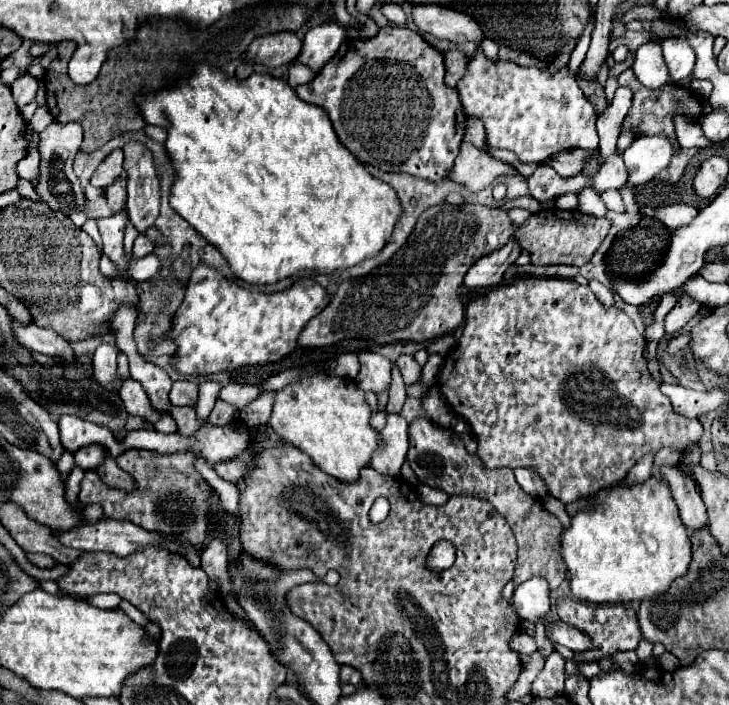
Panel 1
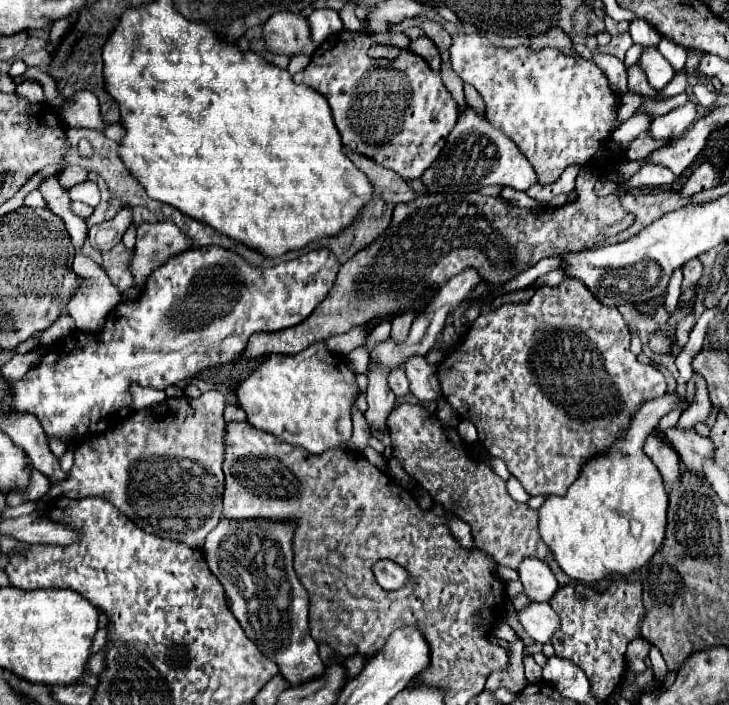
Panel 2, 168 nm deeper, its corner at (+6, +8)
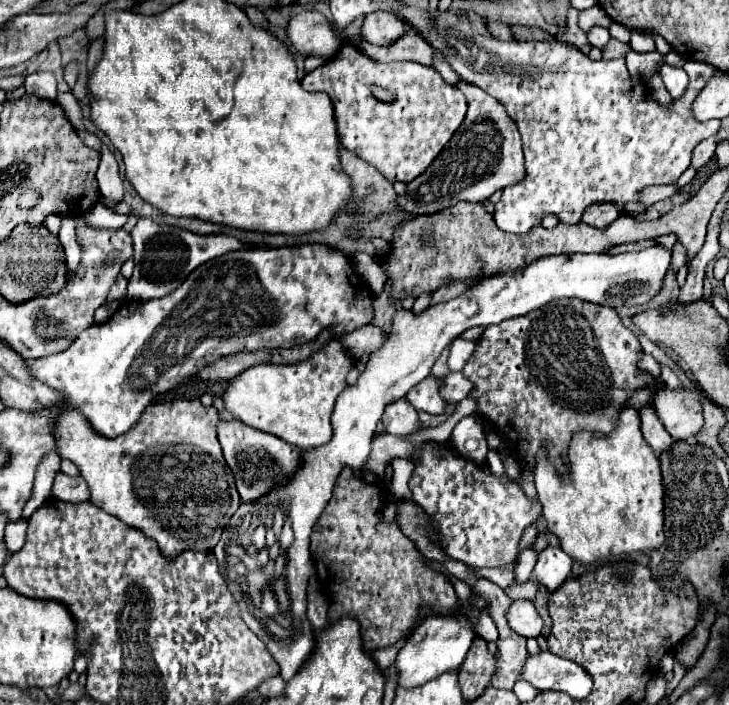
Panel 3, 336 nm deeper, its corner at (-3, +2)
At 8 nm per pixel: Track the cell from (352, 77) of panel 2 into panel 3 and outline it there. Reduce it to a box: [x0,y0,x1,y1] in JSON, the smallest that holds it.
[302,43,466,183]

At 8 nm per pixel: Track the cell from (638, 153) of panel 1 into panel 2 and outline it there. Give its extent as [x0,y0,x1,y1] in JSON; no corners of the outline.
[647,101,697,141]

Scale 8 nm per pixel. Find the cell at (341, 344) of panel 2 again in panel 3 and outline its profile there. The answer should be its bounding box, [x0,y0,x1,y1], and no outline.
[340,325,386,357]

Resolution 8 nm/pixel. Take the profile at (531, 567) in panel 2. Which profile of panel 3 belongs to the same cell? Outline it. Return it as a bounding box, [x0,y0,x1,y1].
[534,545,574,591]

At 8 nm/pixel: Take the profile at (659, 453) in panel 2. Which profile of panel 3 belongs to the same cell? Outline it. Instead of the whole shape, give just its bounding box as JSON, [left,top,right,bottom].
[640,405,672,455]

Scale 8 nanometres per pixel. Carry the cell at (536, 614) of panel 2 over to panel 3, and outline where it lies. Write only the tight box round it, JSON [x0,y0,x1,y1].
[506,601,544,637]

